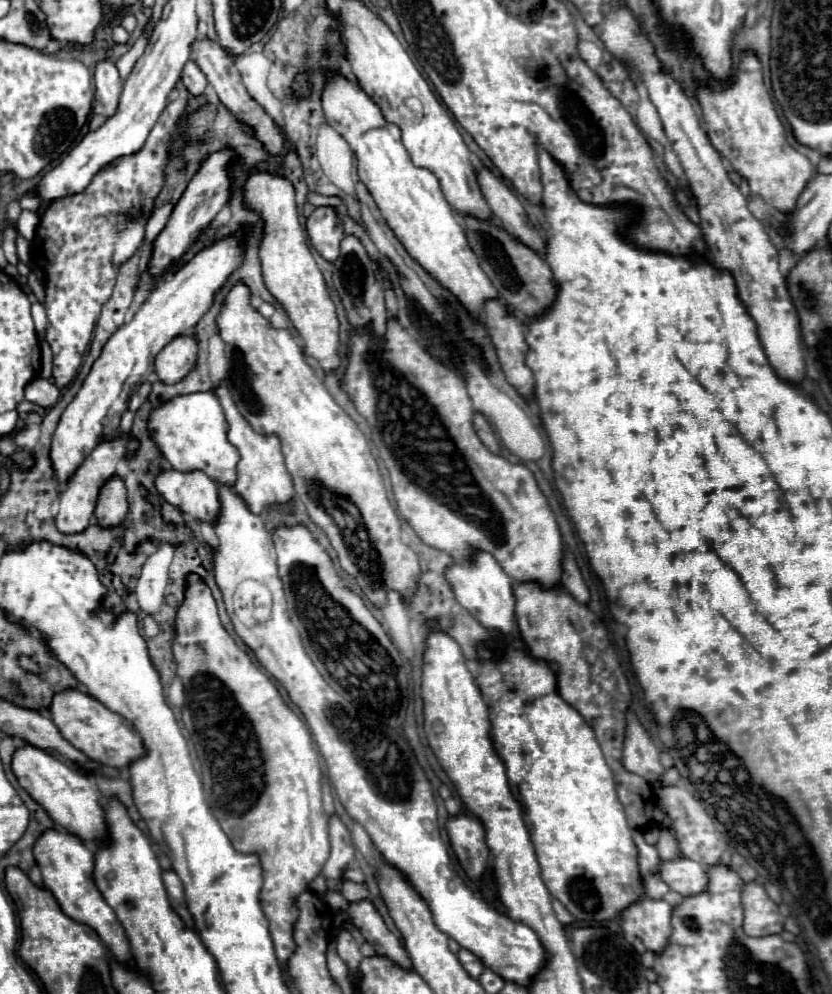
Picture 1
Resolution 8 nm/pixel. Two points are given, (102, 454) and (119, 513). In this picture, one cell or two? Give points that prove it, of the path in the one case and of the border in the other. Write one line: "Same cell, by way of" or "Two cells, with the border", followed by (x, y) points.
Two cells, with the border (94, 522), (94, 512), (99, 491), (107, 479), (116, 475)

